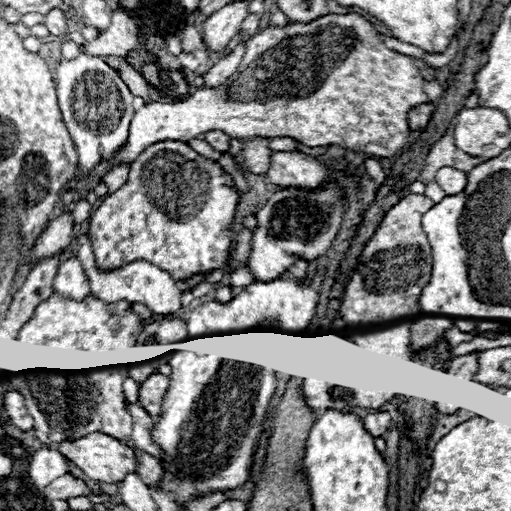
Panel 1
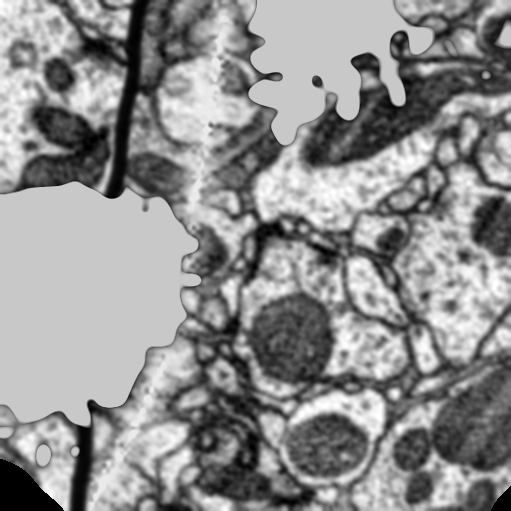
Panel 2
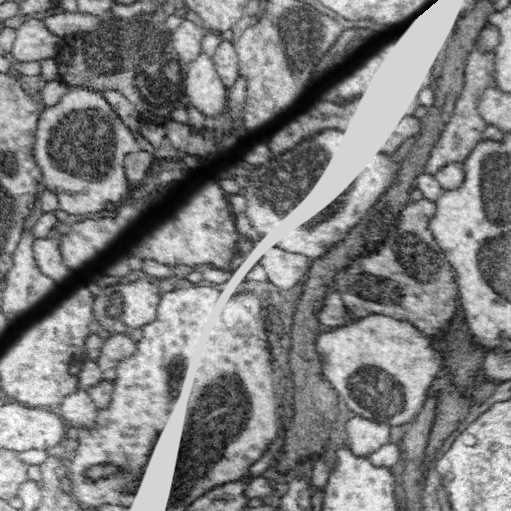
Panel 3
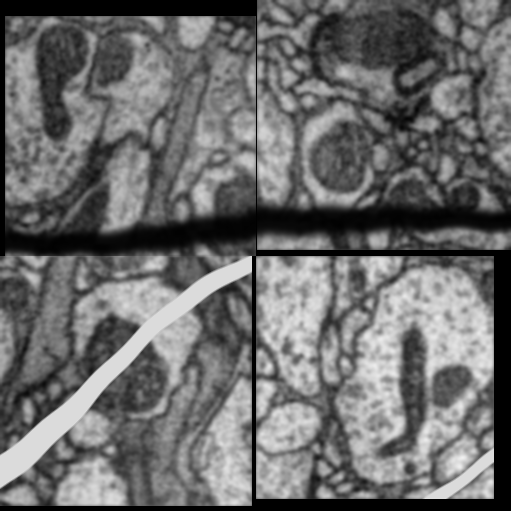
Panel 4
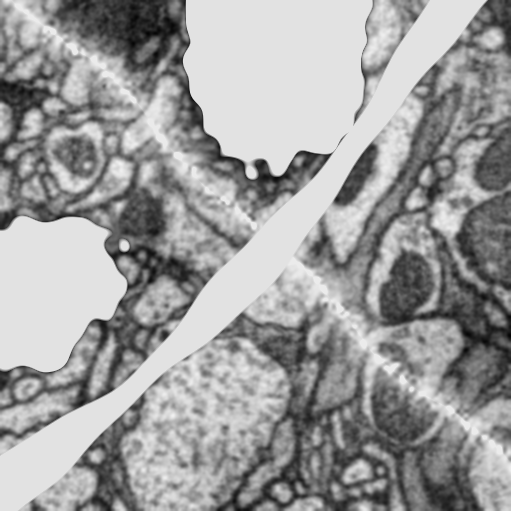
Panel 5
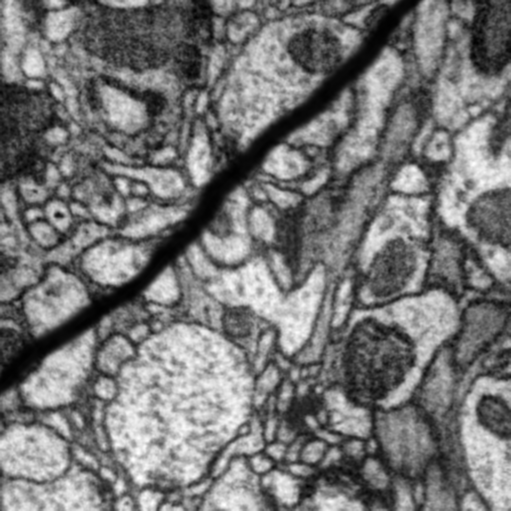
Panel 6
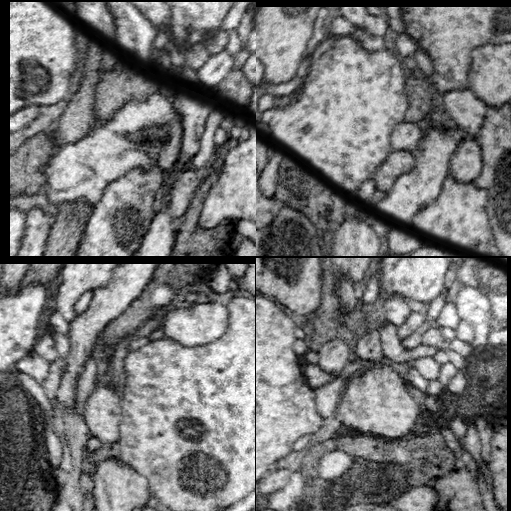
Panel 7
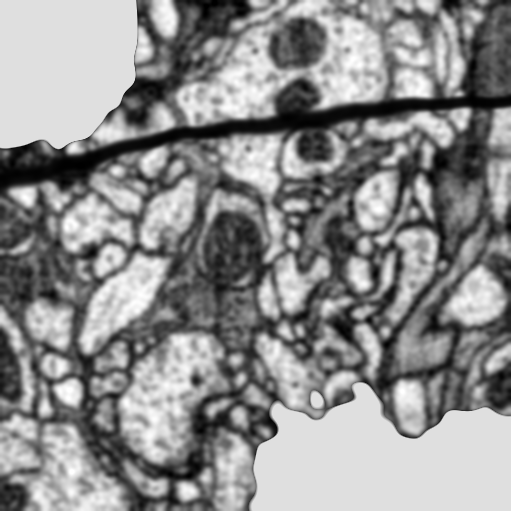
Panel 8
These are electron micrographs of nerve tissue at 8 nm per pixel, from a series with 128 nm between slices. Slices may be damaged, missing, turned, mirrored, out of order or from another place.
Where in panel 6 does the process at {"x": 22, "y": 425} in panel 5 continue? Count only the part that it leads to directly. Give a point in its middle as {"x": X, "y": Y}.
{"x": 63, "y": 376}

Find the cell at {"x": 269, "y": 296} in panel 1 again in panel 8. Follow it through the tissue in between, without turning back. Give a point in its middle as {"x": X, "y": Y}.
{"x": 159, "y": 418}

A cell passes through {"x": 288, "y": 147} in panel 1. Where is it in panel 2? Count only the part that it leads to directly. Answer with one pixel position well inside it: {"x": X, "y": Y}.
{"x": 196, "y": 326}

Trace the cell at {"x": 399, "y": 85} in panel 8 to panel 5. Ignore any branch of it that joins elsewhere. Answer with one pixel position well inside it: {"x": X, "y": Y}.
{"x": 361, "y": 181}

